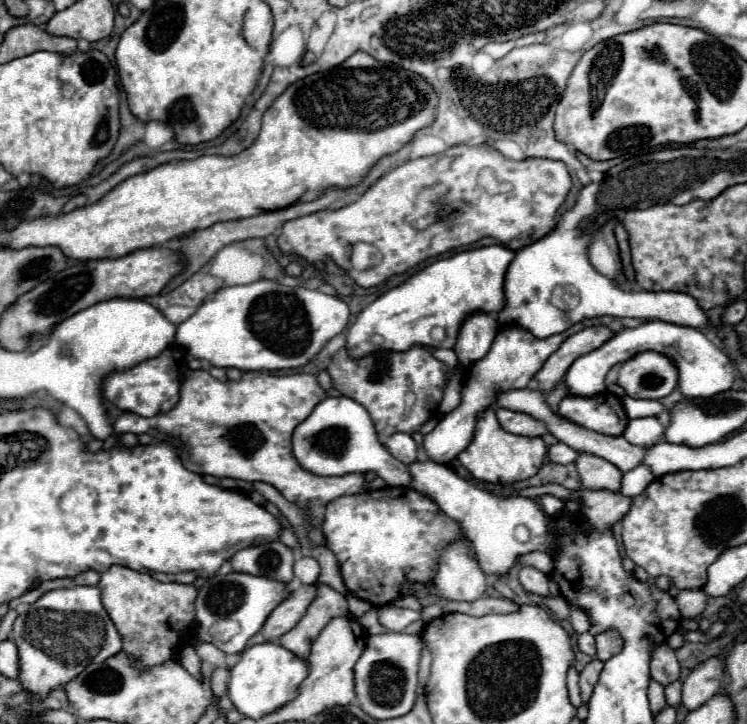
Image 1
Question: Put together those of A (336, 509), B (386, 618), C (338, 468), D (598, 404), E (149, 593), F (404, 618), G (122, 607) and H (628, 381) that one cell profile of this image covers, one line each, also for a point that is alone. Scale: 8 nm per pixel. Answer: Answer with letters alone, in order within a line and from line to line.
A
B F
C
D
E G
H

